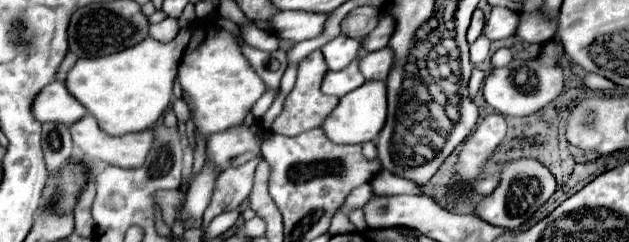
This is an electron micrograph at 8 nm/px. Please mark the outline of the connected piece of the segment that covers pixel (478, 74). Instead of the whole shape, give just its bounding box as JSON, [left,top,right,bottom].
[468,68,486,96]

